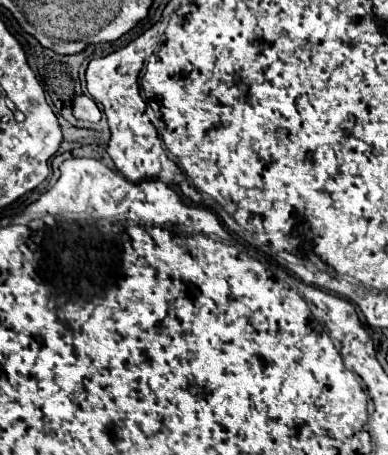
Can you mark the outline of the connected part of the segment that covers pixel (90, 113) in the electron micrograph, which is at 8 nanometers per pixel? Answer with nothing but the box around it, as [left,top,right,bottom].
[71,96,101,122]

